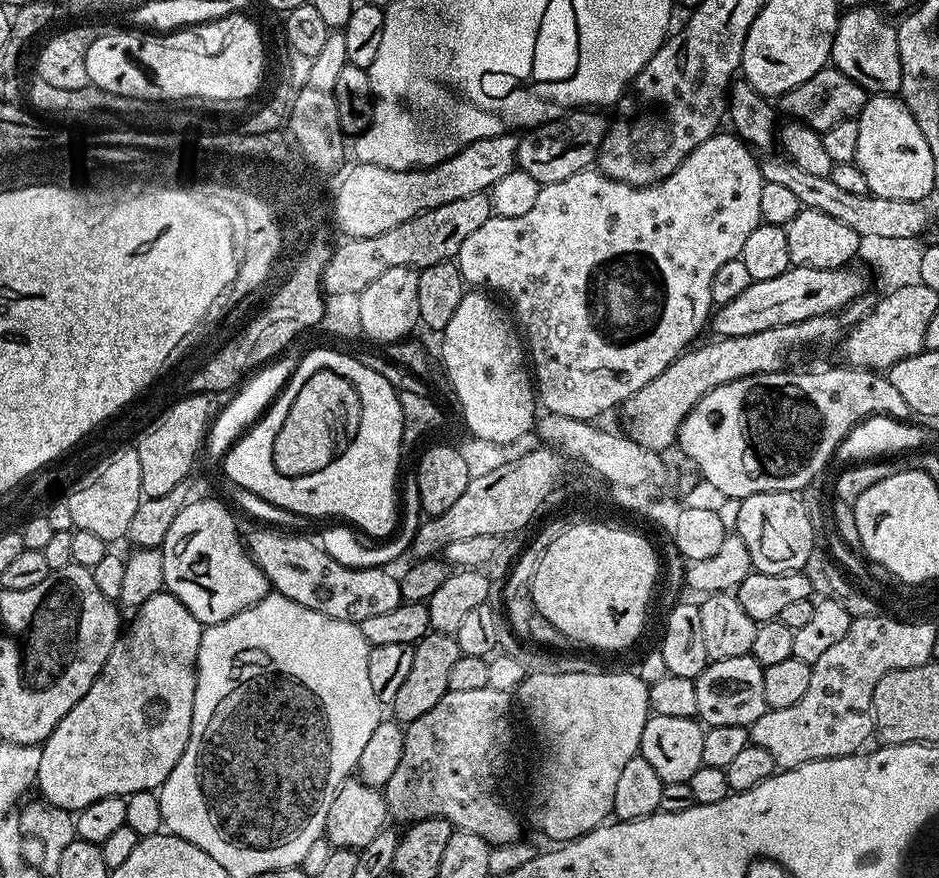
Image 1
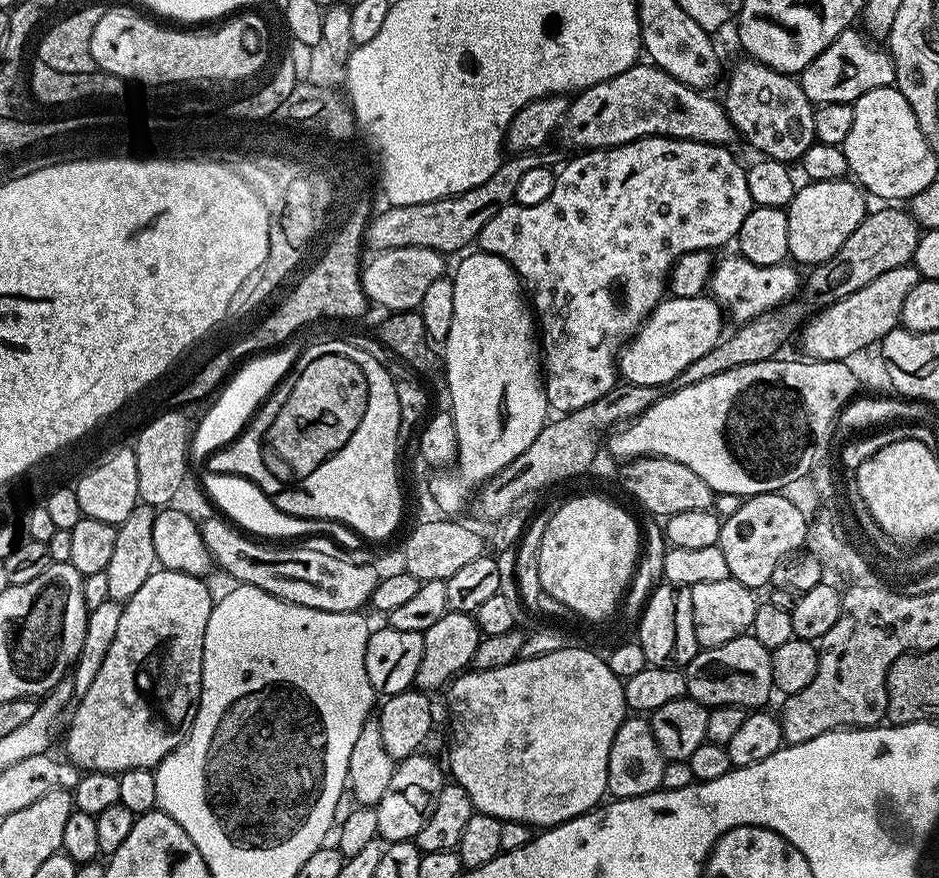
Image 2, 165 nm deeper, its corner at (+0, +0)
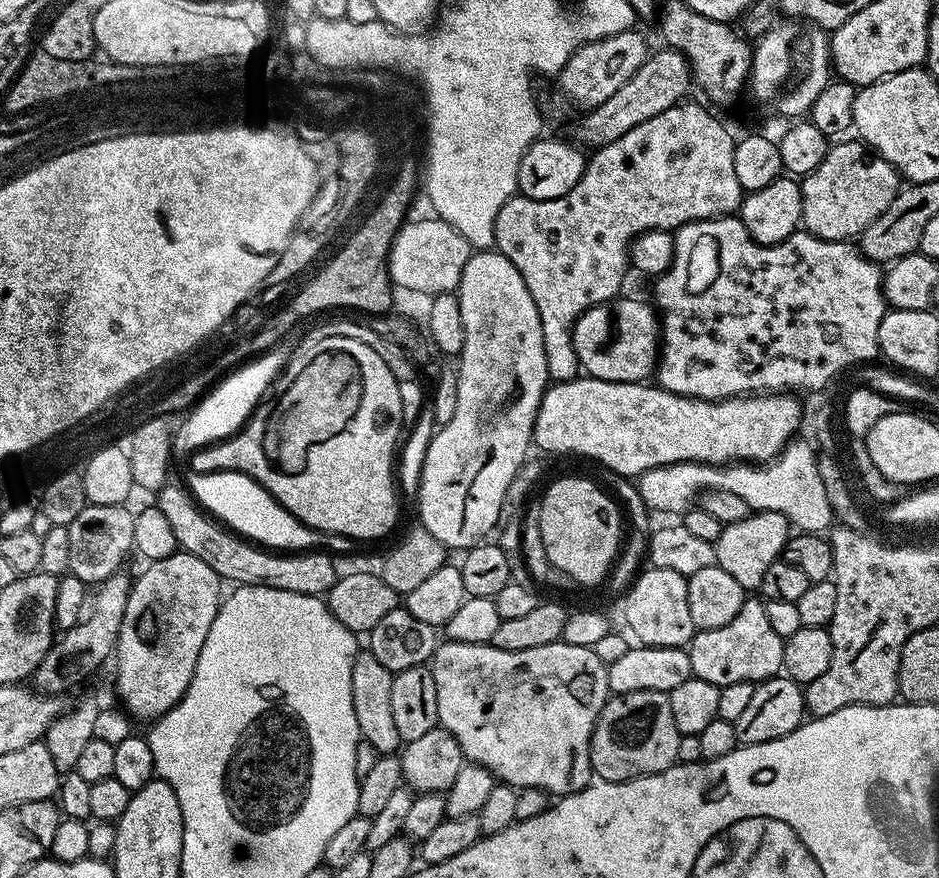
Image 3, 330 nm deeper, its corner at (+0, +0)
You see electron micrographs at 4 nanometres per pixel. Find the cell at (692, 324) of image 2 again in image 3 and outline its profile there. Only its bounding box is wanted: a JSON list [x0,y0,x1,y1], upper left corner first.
[572,298,662,384]

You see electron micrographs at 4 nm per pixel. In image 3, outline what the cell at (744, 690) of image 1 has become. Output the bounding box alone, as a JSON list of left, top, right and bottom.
[687,599,785,689]

